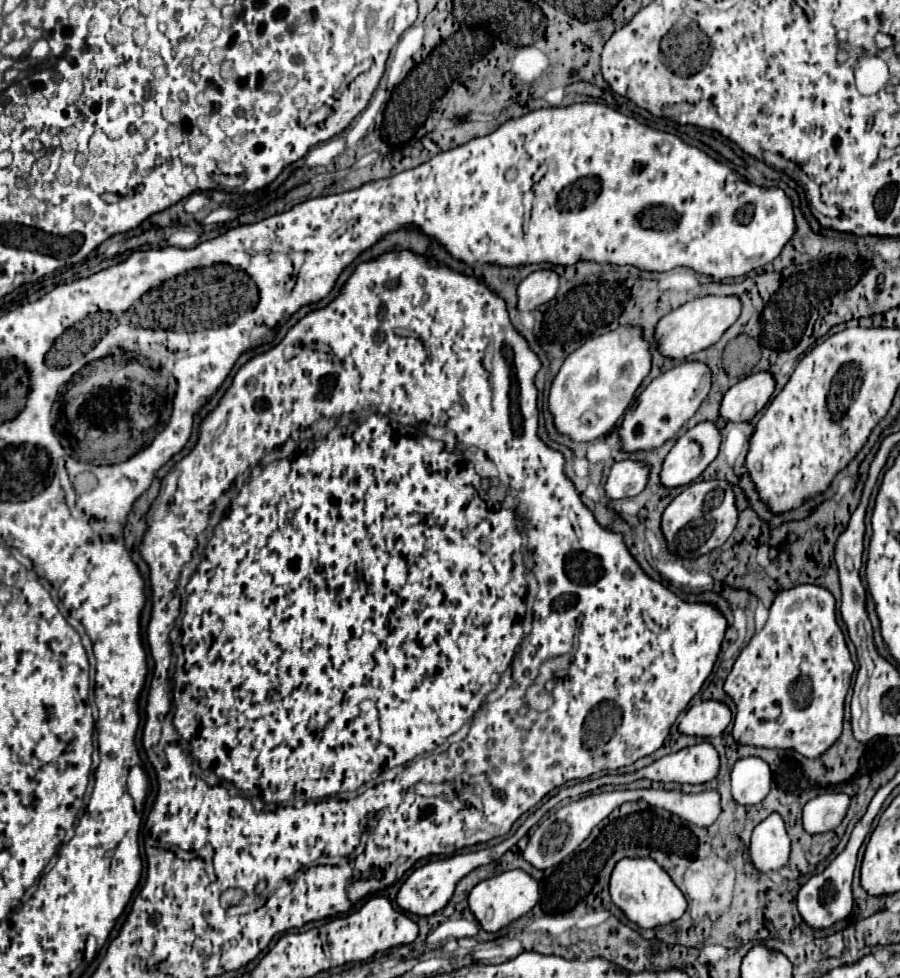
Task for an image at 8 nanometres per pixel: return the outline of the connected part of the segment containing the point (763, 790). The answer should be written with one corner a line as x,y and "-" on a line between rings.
741,758
731,772
733,800
743,806
759,804
771,788
771,770
761,758

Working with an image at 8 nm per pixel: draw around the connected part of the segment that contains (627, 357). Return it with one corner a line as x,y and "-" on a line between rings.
621,326
599,338
587,340
571,352
549,390
549,412
555,430
573,442
591,442
615,428
635,390
651,370
649,344
637,326

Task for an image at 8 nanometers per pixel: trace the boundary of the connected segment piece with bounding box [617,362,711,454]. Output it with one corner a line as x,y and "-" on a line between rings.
683,362
655,378
635,400
635,404
625,412
619,434
619,444
623,452
635,454
637,450
655,450
671,440
679,428
697,412
703,398
709,394
711,374
701,362

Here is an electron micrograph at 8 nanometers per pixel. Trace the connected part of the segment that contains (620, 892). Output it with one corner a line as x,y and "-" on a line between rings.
623,858
611,874
611,900
639,928
657,928
679,920
687,908
687,900
673,884
669,874
651,862
651,858

